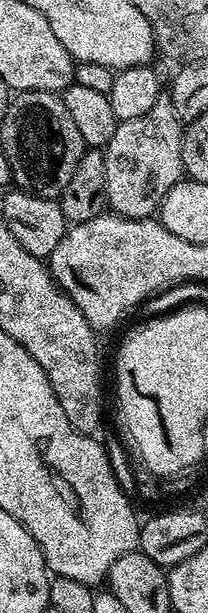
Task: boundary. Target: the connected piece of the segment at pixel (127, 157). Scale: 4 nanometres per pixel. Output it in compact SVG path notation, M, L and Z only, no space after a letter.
M159 101L144 113L144 117L136 117L132 121L119 122L116 133L112 133L112 141L104 148L106 157L106 203L115 215L123 215L125 219L149 219L162 205L162 199L172 189L172 185L181 183L184 178L182 170L182 133L184 123L178 119L169 101Z

